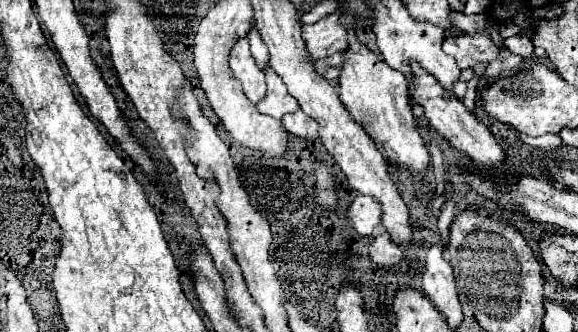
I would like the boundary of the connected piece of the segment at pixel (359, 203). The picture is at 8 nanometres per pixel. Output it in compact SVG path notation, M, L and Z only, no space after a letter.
M358 195L346 211L350 225L360 237L370 237L372 229L380 223L380 215L380 205L368 195Z

